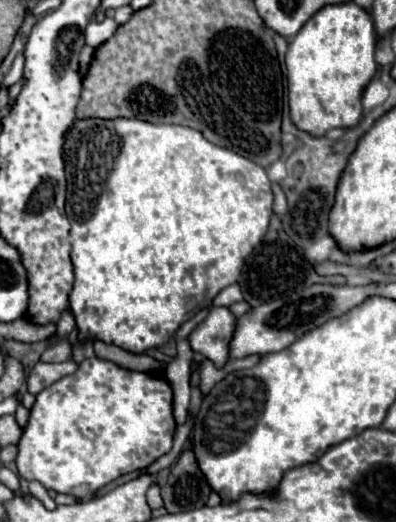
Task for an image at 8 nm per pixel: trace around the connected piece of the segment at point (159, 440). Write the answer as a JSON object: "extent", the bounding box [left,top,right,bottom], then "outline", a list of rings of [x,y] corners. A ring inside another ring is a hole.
{"extent":[16,358,176,502],"outline":[[[102,358],[84,360],[78,370],[44,388],[30,410],[28,426],[18,442],[16,468],[20,478],[40,482],[48,490],[76,496],[80,502],[96,498],[96,492],[120,476],[148,468],[172,448],[176,422],[172,414],[172,386],[166,378],[120,368]]]}

